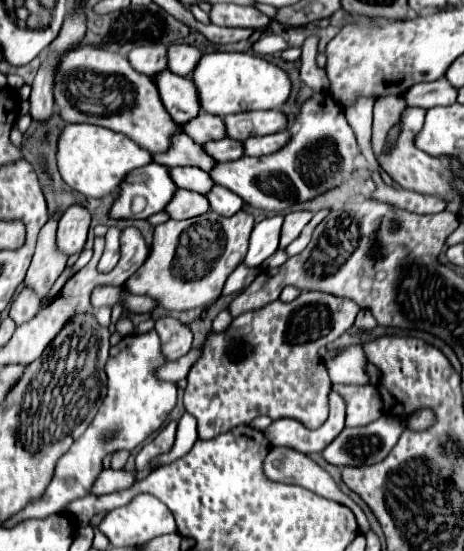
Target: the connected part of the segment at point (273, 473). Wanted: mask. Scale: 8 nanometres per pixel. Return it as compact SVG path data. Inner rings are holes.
M274 447L274 449L270 449L270 451L268 451L268 455L266 455L266 459L264 459L262 469L264 469L264 475L266 475L270 481L274 481L274 483L302 485L302 487L306 487L306 489L314 491L316 495L320 495L320 497L324 497L324 499L330 499L330 501L336 501L336 503L340 503L340 505L348 507L350 511L354 511L360 531L362 531L362 533L366 533L366 531L370 529L370 525L368 525L366 515L362 513L362 509L360 509L360 507L358 507L358 505L356 505L356 503L354 503L348 495L344 495L344 493L338 489L338 485L334 483L334 479L332 479L332 477L330 477L324 469L320 469L320 467L318 467L312 459L308 459L304 453L298 453L298 451L286 449L286 447Z

